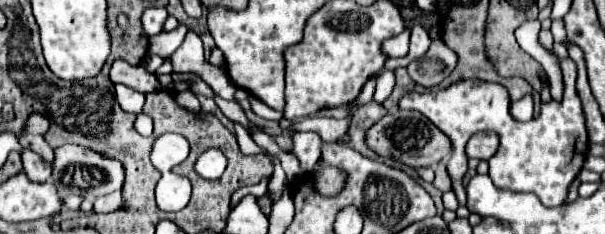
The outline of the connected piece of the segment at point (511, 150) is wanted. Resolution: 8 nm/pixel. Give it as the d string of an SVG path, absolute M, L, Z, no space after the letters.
M571 58L561 60L563 70L563 102L551 100L549 104L541 104L539 118L529 122L517 122L509 114L509 94L501 84L483 82L477 78L459 80L445 90L425 90L425 92L407 92L399 108L401 110L419 110L427 116L439 130L449 134L453 142L453 154L449 156L447 170L453 182L453 192L457 194L459 206L465 206L465 190L461 186L461 178L467 172L467 154L465 144L469 136L481 130L493 130L501 136L499 150L488 160L488 175L493 184L501 190L511 192L535 192L545 206L561 206L571 182L577 178L583 168L587 156L587 130L585 116L581 110L581 100L575 90L577 68Z

